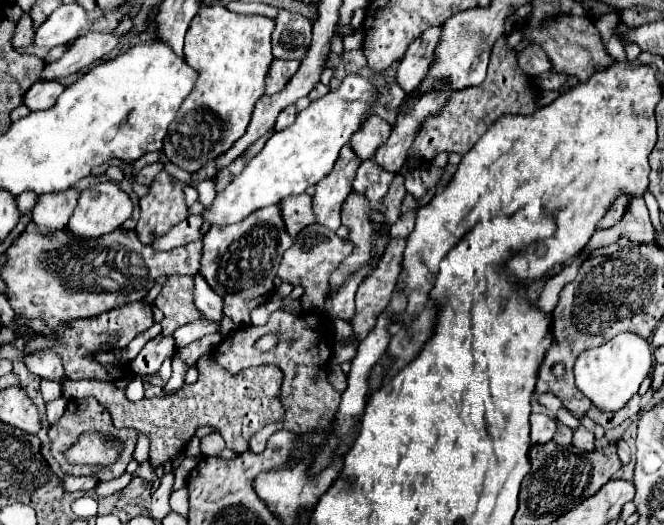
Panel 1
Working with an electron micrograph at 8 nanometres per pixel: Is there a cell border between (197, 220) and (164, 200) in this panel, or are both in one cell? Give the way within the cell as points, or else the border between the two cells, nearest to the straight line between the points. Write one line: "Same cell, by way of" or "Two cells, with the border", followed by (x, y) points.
Two cells, with the border (152, 244), (157, 237), (167, 234), (168, 230), (171, 230), (177, 223), (184, 221), (184, 218), (187, 218), (188, 215)

